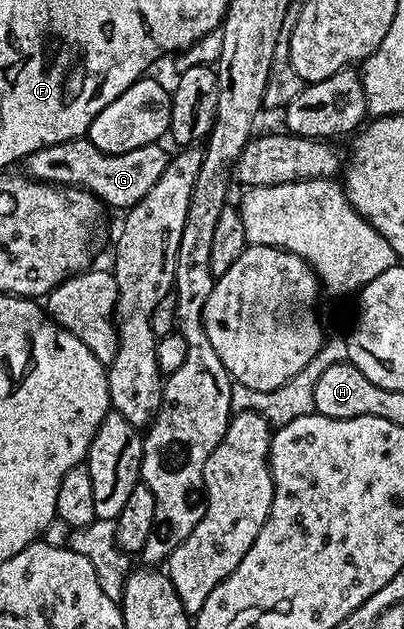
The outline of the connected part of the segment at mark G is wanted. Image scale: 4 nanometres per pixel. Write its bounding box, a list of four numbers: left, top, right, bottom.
[22,137,170,212]

